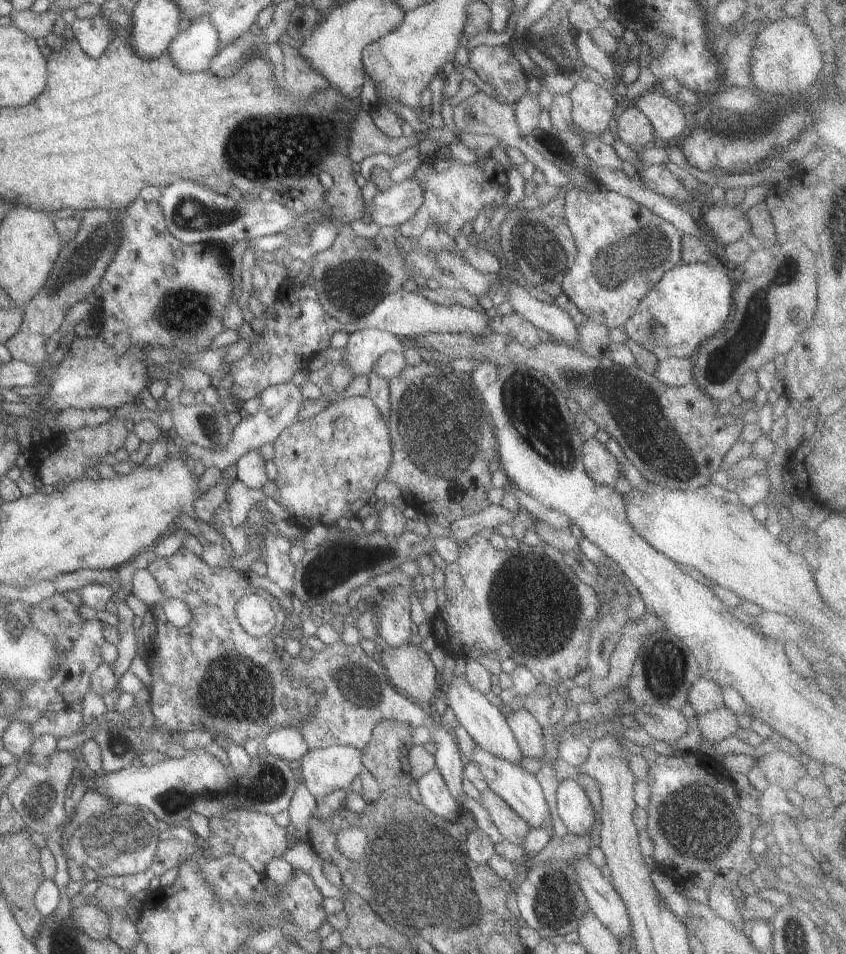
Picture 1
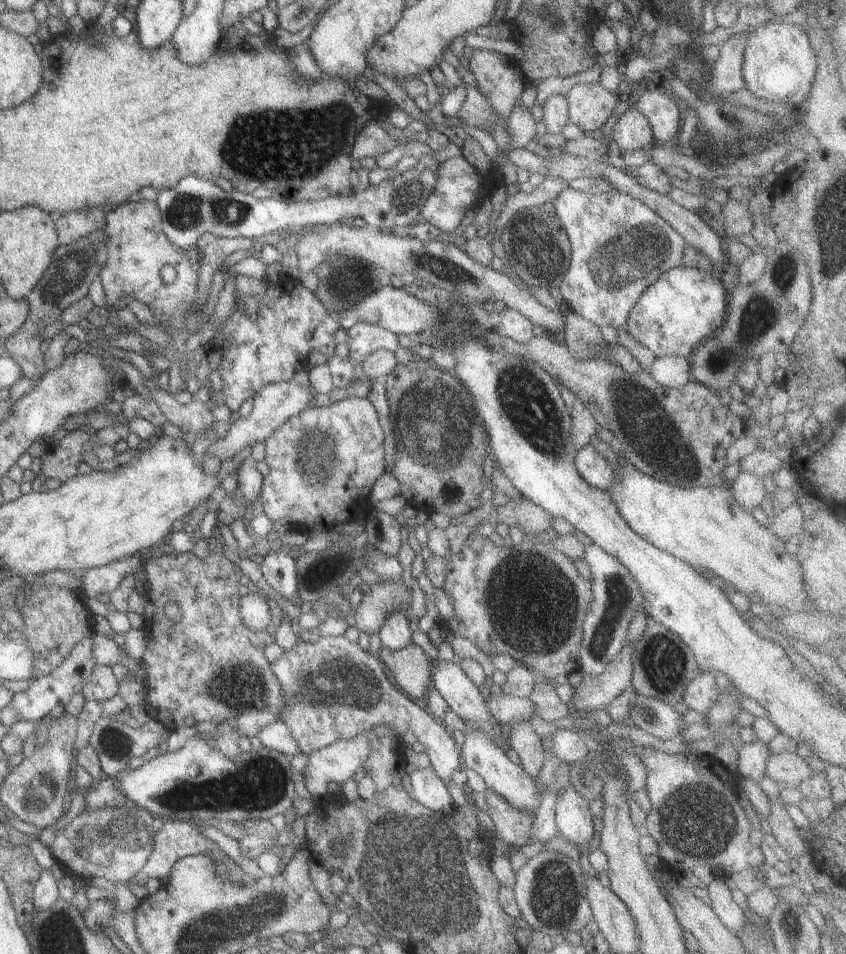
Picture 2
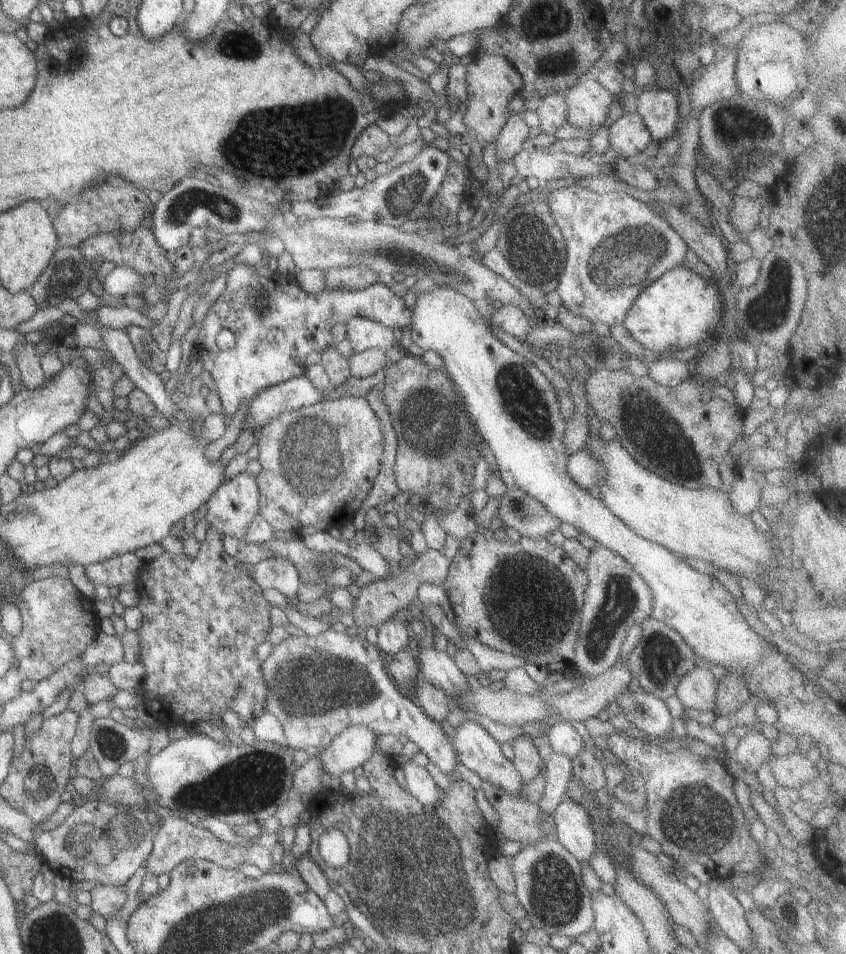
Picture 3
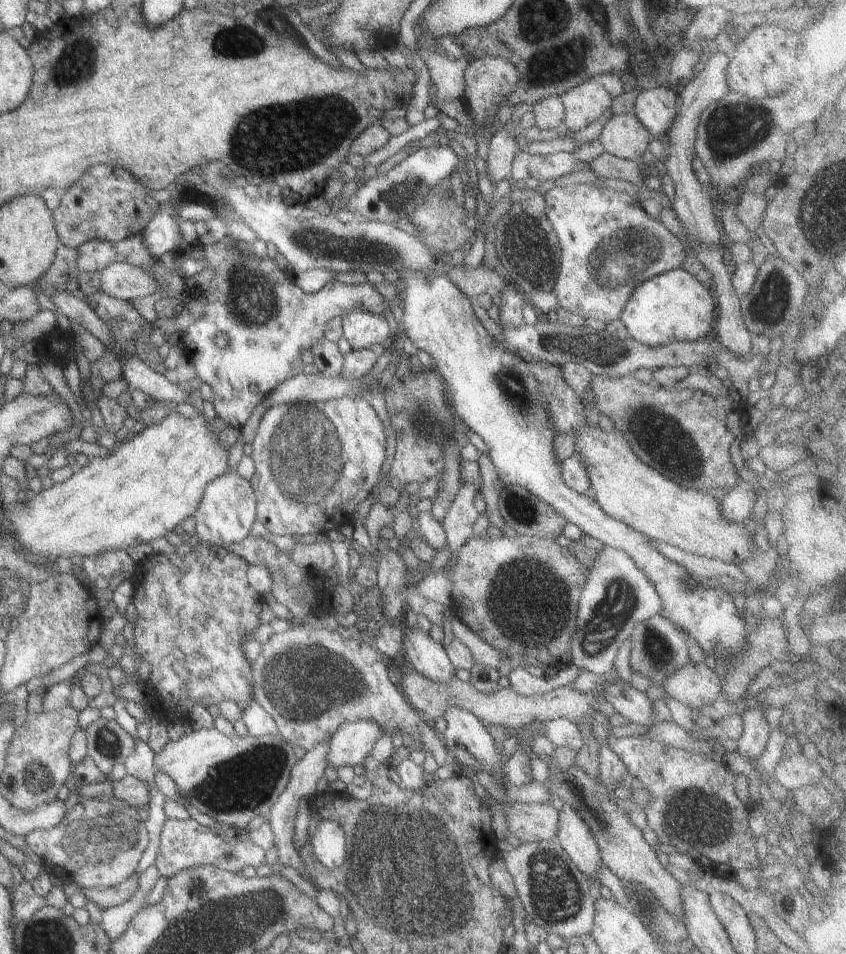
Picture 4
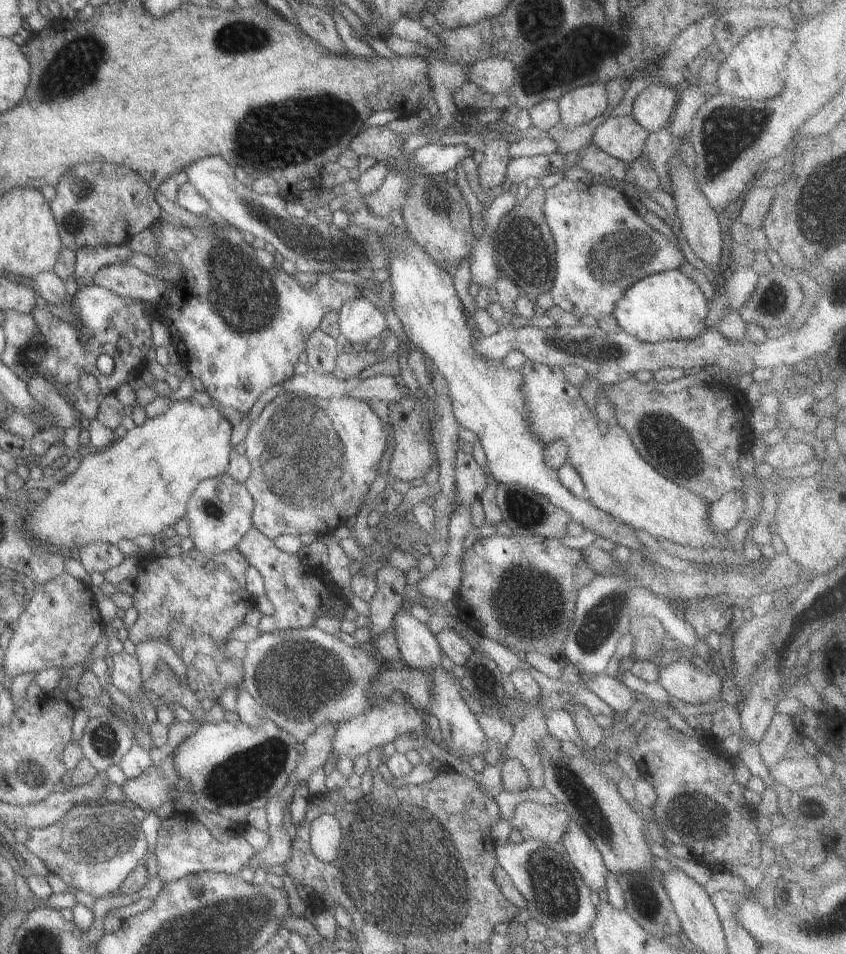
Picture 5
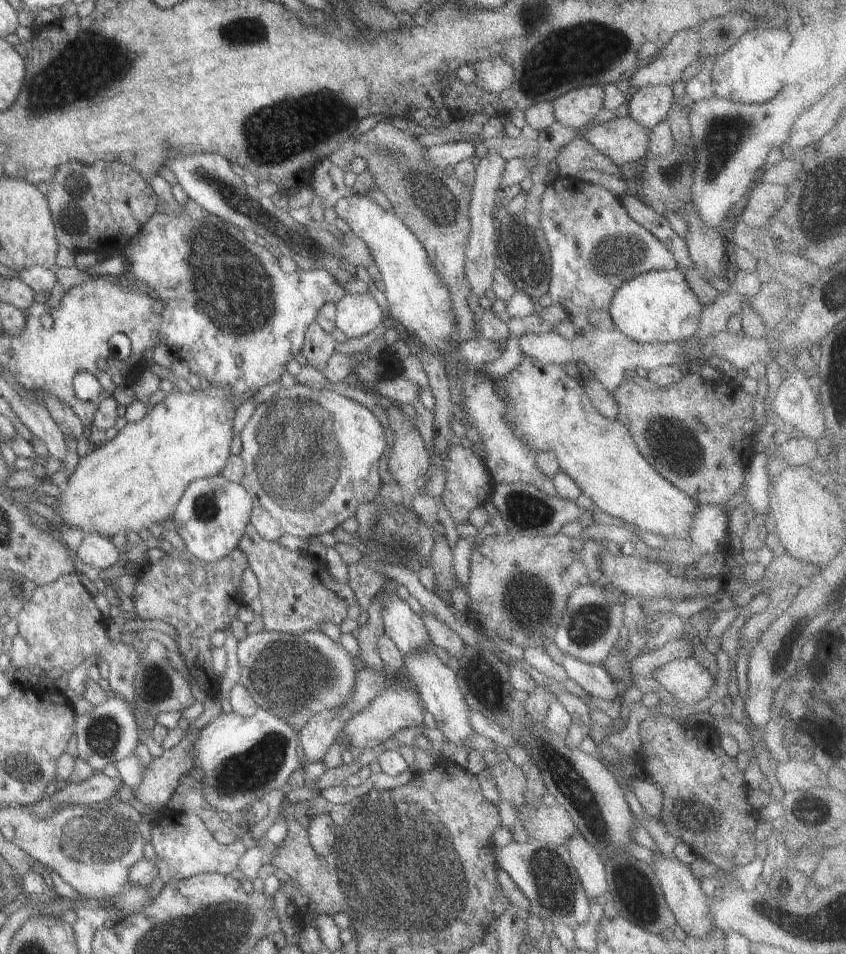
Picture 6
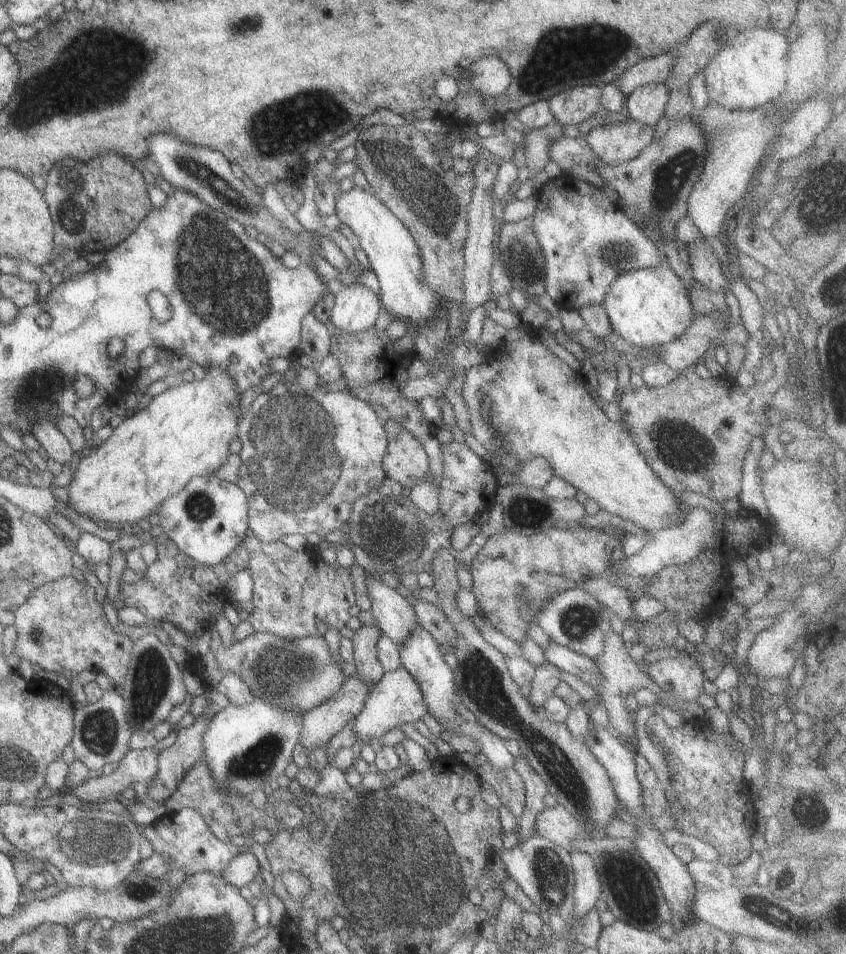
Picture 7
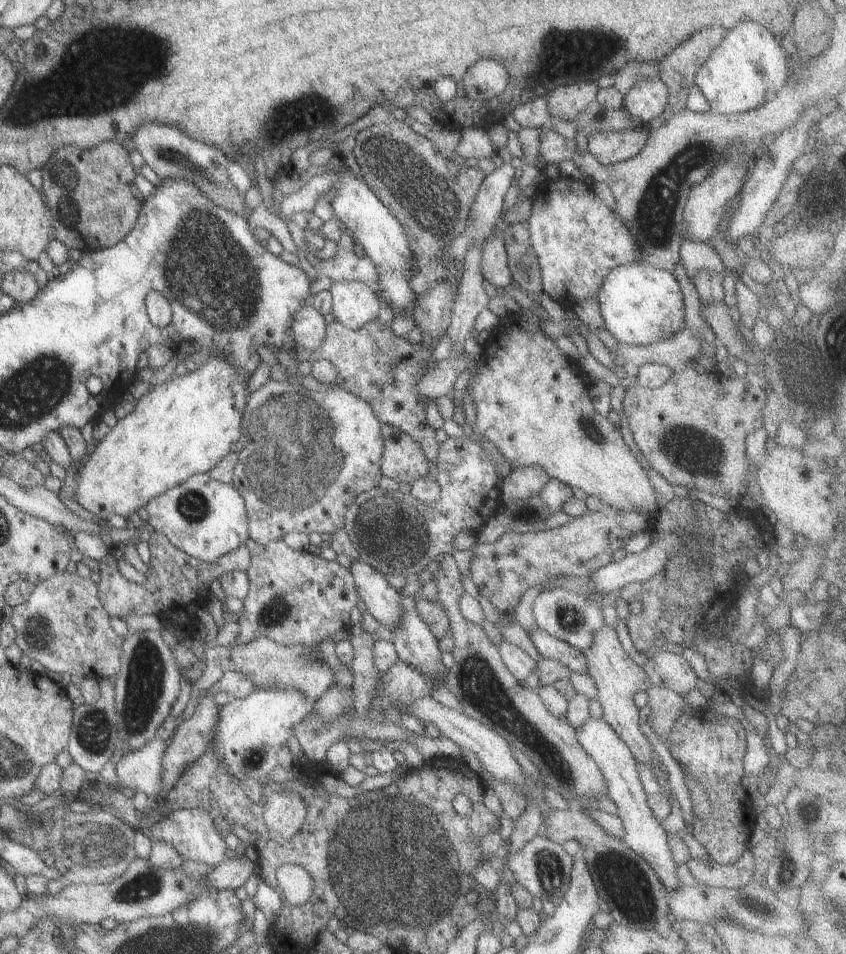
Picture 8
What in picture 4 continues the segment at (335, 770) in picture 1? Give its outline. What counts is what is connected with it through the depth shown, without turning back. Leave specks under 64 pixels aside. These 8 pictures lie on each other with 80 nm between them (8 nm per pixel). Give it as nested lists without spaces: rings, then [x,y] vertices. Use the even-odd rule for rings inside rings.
[[[355,720],[341,724],[328,741],[326,765],[335,770],[339,766],[364,763],[375,741],[383,735],[392,736],[393,728],[379,728],[373,720]]]

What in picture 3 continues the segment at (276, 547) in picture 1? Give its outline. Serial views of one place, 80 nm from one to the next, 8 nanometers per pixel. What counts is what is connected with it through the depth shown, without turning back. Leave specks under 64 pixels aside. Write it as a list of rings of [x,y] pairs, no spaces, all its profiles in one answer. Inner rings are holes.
[[[280,557],[261,560],[253,565],[253,578],[261,590],[275,589],[285,596],[296,596],[299,591],[298,572],[289,560]]]

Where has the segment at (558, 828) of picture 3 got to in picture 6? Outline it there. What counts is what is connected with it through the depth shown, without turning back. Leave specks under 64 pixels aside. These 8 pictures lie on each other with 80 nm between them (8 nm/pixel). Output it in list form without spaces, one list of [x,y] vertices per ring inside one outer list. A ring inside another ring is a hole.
[[[577,833],[564,846],[585,898],[589,900],[605,893],[605,866],[595,849]]]

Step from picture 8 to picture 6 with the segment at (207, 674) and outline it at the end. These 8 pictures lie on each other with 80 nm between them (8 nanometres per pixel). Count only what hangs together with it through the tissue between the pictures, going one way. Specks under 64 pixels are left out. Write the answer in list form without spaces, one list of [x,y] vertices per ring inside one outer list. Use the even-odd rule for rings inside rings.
[[[260,631],[249,633],[243,640],[231,648],[231,656],[235,656],[235,664],[239,665],[239,684],[250,693],[251,699],[257,707],[267,710],[270,714],[275,714],[277,718],[285,720],[295,732],[305,724],[305,722],[323,710],[333,710],[339,708],[347,694],[351,692],[355,683],[355,666],[353,659],[343,652],[341,644],[332,642],[321,631],[301,632],[301,634],[285,634],[273,631]]]

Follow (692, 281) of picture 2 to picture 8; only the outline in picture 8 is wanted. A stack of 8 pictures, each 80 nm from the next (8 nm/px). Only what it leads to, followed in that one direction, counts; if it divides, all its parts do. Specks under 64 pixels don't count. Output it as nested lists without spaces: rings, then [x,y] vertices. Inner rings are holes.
[[[631,262],[617,264],[603,276],[595,300],[603,328],[618,343],[647,345],[668,340],[684,327],[683,302],[677,280],[667,270]]]

